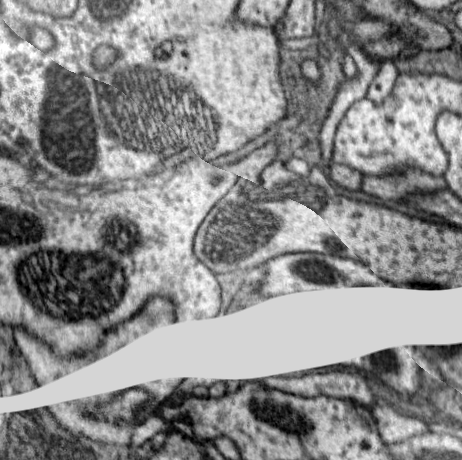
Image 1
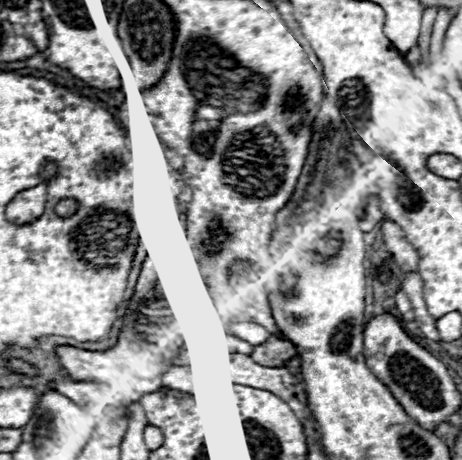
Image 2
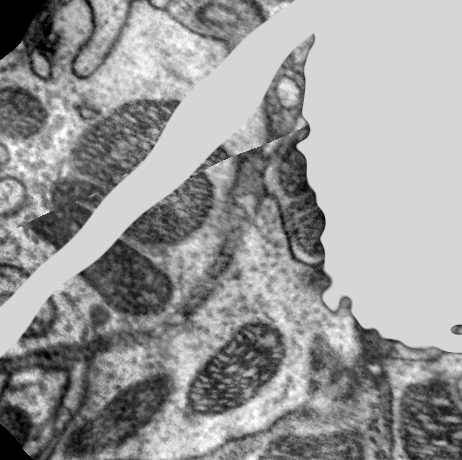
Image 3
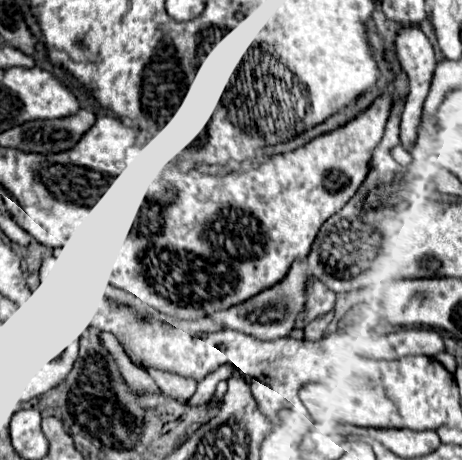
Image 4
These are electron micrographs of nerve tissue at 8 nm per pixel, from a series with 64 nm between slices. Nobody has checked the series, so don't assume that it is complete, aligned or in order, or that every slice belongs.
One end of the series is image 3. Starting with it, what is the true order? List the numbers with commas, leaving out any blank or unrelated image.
3, 1, 4, 2

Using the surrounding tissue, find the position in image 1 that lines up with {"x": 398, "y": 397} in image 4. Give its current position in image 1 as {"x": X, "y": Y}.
{"x": 313, "y": 435}

